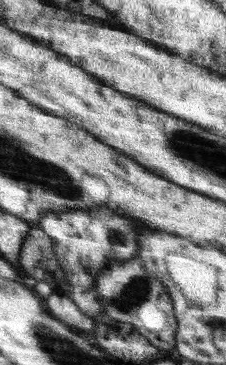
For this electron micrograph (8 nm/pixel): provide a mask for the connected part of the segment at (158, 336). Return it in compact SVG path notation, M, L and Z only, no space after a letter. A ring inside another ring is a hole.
M131 259L129 262L125 262L122 265L113 265L111 269L104 270L96 279L96 291L100 295L101 306L103 306L103 313L107 318L116 320L121 323L130 324L140 335L143 335L149 339L149 343L159 349L171 349L175 347L175 329L177 329L177 321L173 319L173 302L169 301L169 295L165 290L165 287L153 278L138 262ZM157 291L161 293L161 307L157 308Z

